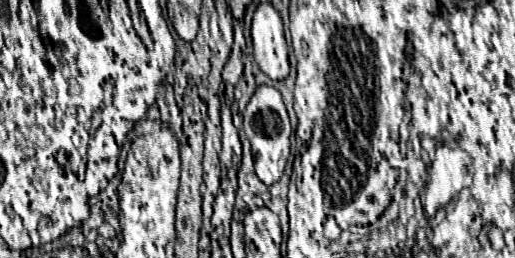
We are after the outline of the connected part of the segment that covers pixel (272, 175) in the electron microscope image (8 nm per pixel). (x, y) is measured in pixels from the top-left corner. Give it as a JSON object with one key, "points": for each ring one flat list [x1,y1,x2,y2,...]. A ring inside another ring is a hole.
{"points":[[267,85,257,87,243,112,243,130,253,148,255,174,267,186,277,182,285,170,285,164,289,158,289,146,291,146,291,142,289,142,291,124,289,124,289,116,287,116,287,110,285,110,279,90]]}

